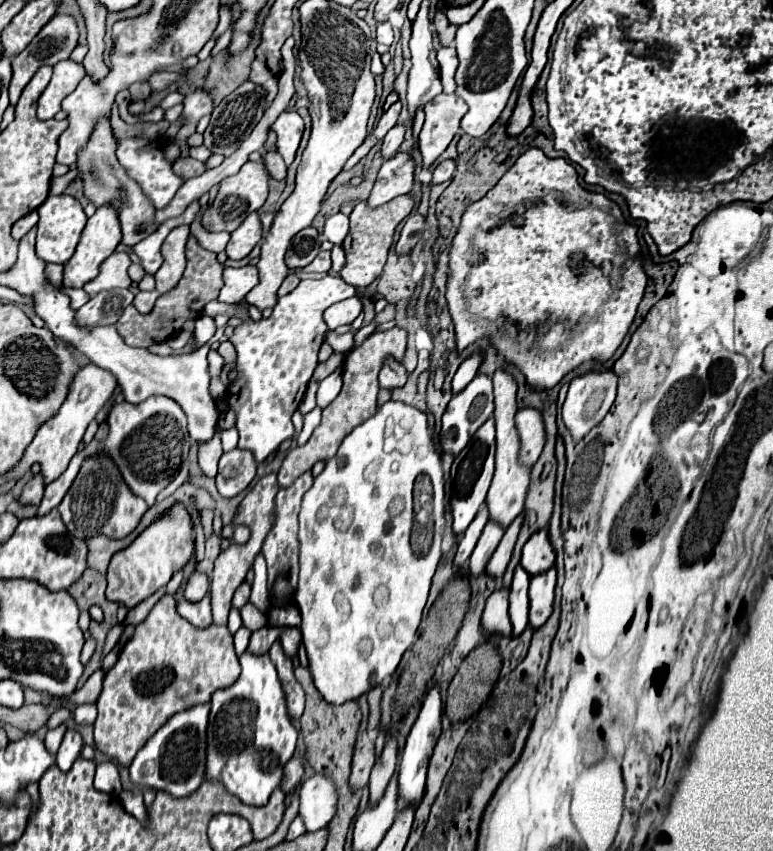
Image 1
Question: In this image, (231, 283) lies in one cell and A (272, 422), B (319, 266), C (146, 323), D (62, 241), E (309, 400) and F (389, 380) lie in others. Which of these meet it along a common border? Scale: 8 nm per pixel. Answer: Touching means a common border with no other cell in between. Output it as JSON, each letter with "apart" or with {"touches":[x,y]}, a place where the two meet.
{"A":{"touches":[227,303]},"B":"apart","C":{"touches":[223,283]},"D":"apart","E":"apart","F":"apart"}

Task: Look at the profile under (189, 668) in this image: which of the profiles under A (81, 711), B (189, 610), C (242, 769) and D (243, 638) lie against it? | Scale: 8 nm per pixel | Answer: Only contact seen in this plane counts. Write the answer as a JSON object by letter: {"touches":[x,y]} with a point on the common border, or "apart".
{"A":{"touches":[97,713]},"B":{"touches":[196,626]},"C":{"touches":[230,684]},"D":{"touches":[234,645]}}

